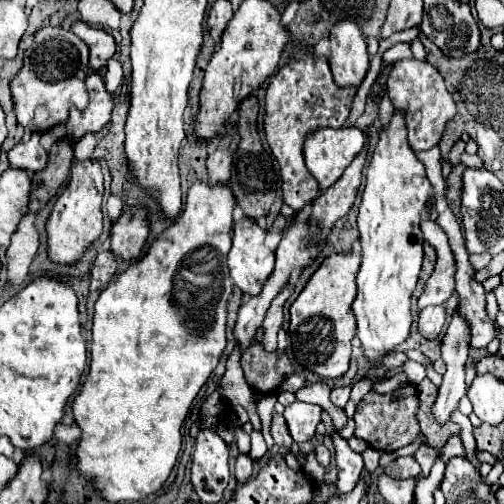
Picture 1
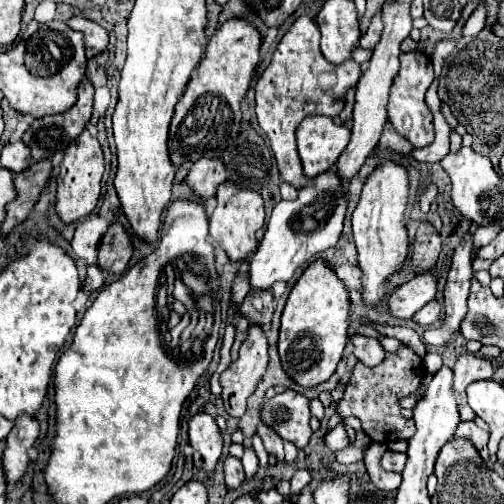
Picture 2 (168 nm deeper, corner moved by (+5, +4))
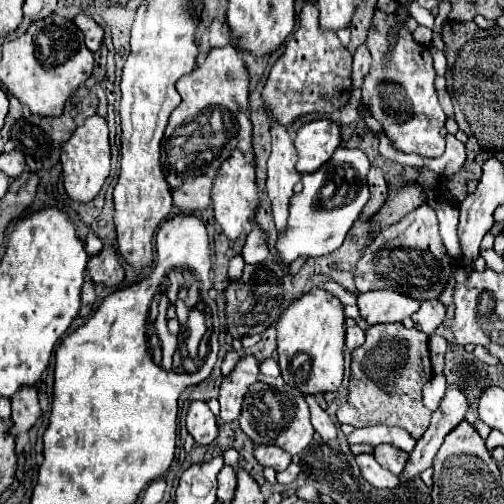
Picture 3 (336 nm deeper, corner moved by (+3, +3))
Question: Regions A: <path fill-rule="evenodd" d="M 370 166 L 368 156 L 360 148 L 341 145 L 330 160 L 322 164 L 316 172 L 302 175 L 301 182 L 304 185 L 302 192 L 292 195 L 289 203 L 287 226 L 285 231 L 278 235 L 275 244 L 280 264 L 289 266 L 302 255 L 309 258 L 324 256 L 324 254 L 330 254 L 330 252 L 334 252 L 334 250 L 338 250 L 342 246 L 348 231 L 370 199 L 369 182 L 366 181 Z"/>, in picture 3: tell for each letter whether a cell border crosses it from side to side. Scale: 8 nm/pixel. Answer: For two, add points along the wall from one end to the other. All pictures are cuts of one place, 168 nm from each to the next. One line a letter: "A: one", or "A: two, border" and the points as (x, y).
A: one

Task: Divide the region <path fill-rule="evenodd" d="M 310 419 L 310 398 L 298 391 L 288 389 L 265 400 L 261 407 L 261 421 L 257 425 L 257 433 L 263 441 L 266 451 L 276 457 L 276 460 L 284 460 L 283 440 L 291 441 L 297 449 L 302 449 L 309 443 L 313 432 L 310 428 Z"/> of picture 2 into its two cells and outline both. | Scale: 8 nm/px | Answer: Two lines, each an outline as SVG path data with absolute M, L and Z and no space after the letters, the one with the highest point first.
M292 389L273 398L267 398L261 407L261 420L283 440L291 441L297 449L309 443L313 430L310 428L310 398Z
M263 420L257 425L257 433L263 441L263 445L266 451L276 457L276 460L284 460L284 448L283 439L280 435L276 434L274 429L269 428L269 425L265 425Z

